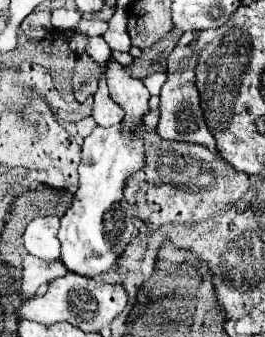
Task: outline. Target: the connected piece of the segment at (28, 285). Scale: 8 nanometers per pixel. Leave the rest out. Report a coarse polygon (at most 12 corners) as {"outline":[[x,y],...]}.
{"outline":[[35,255],[23,261],[23,297],[65,275],[61,259]]}

